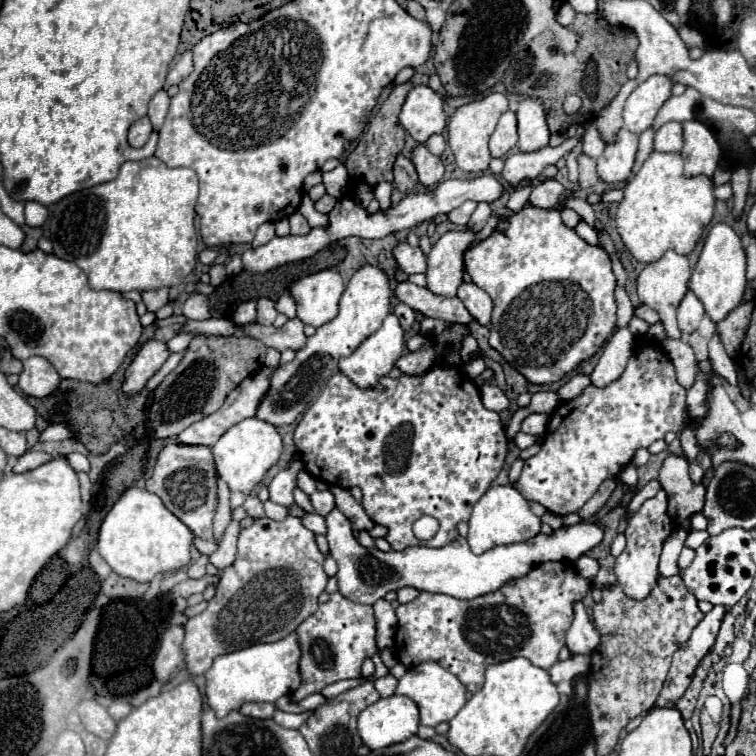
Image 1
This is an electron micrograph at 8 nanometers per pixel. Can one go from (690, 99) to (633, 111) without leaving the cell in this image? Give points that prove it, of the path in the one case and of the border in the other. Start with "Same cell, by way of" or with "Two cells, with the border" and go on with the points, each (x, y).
Two cells, with the border (652, 127), (653, 121), (655, 120), (658, 110), (660, 110), (662, 104), (664, 104), (664, 102), (671, 95)

